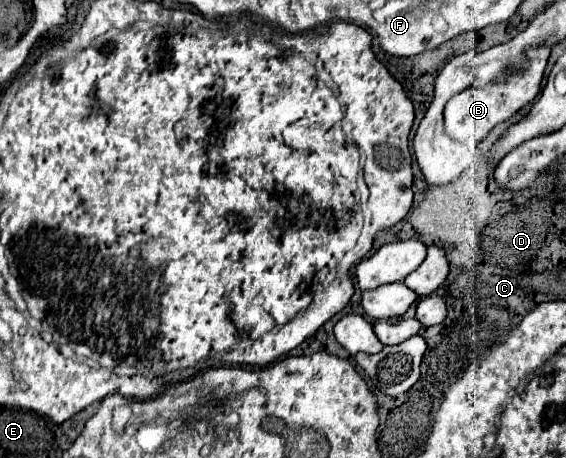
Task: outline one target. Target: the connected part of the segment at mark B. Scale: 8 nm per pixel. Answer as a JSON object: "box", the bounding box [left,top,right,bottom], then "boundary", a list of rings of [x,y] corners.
{"box":[445,48,549,144],"boundary":[[[535,48],[529,54],[529,62],[523,64],[523,76],[509,80],[507,84],[493,84],[489,88],[469,88],[453,96],[445,106],[445,130],[457,142],[479,144],[499,122],[509,120],[517,110],[527,106],[539,92],[543,70],[549,58],[549,48]]]}

